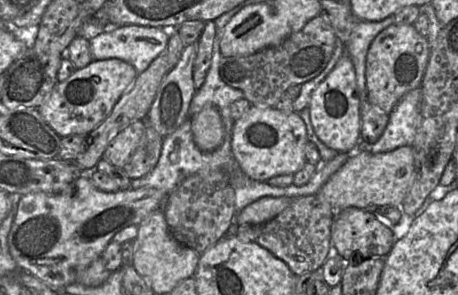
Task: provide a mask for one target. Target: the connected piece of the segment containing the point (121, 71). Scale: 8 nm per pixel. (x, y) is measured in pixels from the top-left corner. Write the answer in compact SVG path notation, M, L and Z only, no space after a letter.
M94 59L86 67L77 69L65 81L57 82L50 95L38 108L39 112L60 137L87 135L110 115L138 74L131 64L121 59Z

